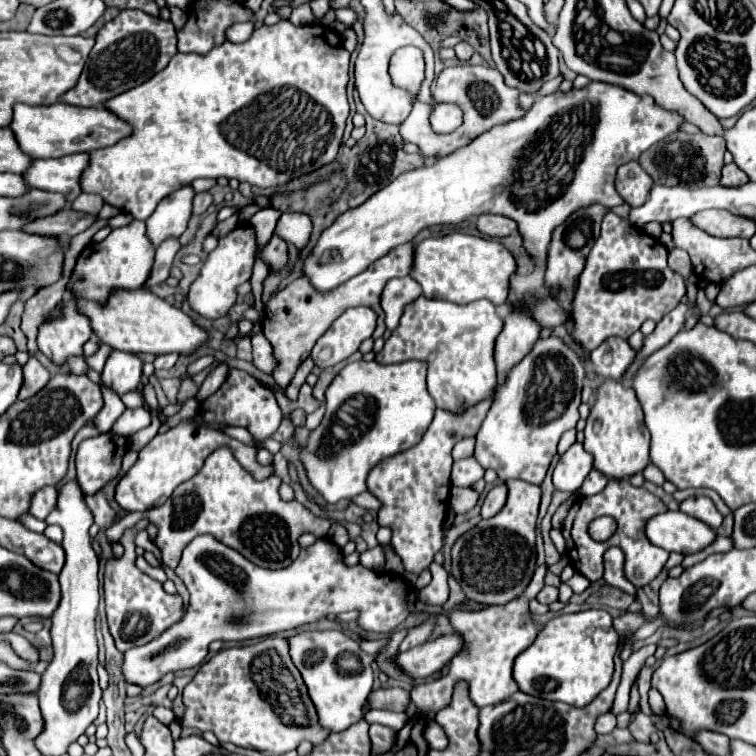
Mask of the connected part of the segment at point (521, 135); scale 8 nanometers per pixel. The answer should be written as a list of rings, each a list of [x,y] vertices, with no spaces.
[[[590,82],[586,88],[580,90],[558,90],[554,94],[542,96],[540,100],[536,98],[532,108],[522,118],[484,132],[466,148],[442,156],[434,164],[400,174],[386,188],[372,194],[364,204],[340,214],[334,224],[320,234],[316,246],[302,260],[302,276],[306,276],[318,292],[330,292],[348,282],[352,276],[364,272],[374,260],[386,256],[396,246],[410,242],[420,230],[436,224],[464,222],[466,210],[484,210],[488,214],[500,214],[516,220],[528,254],[544,260],[552,230],[562,224],[574,212],[574,208],[592,202],[602,202],[604,206],[612,208],[622,204],[614,188],[618,166],[630,160],[638,160],[638,156],[652,144],[676,132],[680,122],[682,116],[662,110],[652,100],[652,96],[638,96],[628,92],[626,88],[604,82]]]

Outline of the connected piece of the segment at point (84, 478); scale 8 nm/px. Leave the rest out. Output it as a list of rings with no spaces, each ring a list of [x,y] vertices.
[[[106,432],[84,440],[76,452],[78,484],[86,496],[96,494],[108,480],[118,476],[122,456],[128,450],[128,438]]]

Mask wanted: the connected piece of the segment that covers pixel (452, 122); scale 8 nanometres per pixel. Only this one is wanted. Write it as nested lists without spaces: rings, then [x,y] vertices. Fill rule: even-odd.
[[[434,104],[434,112],[432,112],[432,128],[436,132],[454,132],[460,124],[462,124],[462,112],[460,108],[456,108],[456,104]],[[444,112],[444,116],[440,116]],[[436,118],[444,118],[444,120],[436,120]]]

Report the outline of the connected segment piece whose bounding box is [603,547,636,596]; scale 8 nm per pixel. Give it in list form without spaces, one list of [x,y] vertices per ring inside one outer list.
[[[618,547],[609,548],[604,556],[603,579],[610,586],[618,586],[620,590],[636,596],[636,586],[624,576],[624,554]]]

